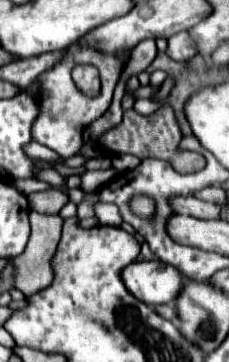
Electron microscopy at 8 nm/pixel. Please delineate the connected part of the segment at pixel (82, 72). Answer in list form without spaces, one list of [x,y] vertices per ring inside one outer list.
[[[77,64],[73,68],[73,82],[77,84],[77,88],[87,94],[87,96],[95,96],[97,88],[99,88],[99,74],[95,66],[89,64]]]

